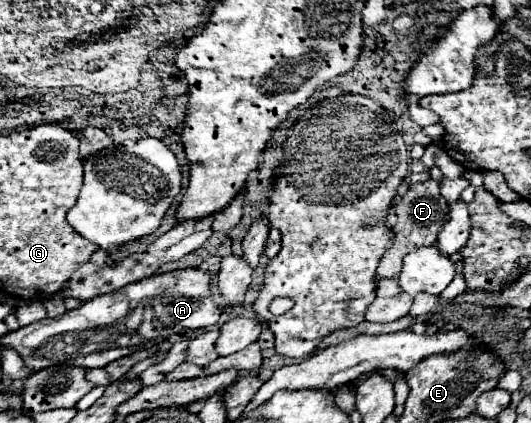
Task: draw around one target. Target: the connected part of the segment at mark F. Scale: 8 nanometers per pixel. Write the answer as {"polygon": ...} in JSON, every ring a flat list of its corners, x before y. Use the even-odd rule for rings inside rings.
{"polygon":[[428,179,424,183,410,185,408,193,396,201,394,213,396,213,398,221,392,227,394,229,392,247,384,253,384,259,378,265,376,281,380,281,380,279,396,279,398,271,402,269,402,257,406,253,410,253,412,249,430,247,430,245,436,243,436,235,438,235,440,227,444,225,444,221,448,219,448,201,440,195,440,183,434,181,434,179]]}

